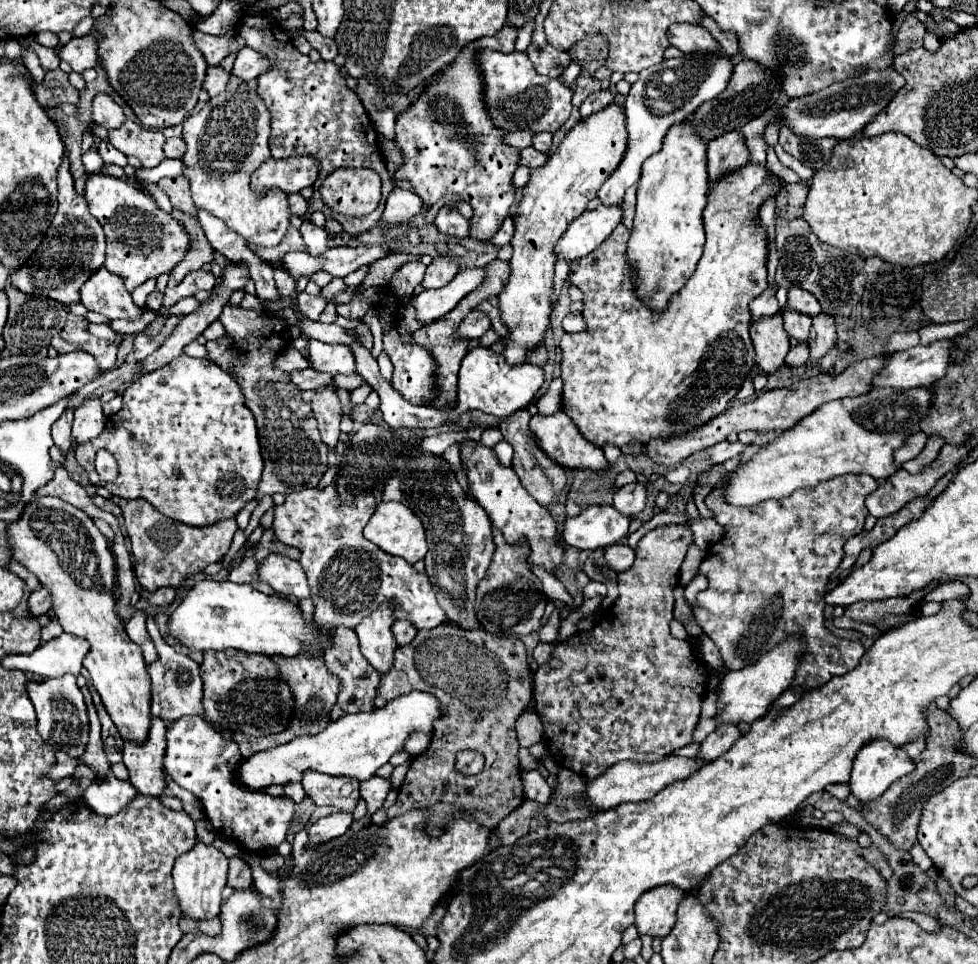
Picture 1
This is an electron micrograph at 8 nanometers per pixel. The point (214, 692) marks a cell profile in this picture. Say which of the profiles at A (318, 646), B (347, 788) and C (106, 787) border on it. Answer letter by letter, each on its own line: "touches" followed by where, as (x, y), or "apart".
A: touches (240, 650)
B: apart
C: apart

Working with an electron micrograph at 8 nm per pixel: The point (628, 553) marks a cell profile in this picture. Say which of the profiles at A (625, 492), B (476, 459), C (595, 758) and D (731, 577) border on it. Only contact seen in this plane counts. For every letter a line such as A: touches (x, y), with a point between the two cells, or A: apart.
A: apart
B: apart
C: touches (631, 564)
D: apart

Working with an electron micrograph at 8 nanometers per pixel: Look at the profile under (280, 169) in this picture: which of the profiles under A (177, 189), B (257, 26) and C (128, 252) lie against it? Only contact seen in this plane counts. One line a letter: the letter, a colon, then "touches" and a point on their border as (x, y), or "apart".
A: apart
B: touches (303, 155)
C: apart

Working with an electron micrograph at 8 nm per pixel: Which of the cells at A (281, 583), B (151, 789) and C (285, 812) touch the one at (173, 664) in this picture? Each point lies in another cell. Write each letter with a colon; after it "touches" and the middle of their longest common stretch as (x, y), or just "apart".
A: apart
B: touches (159, 717)
C: touches (188, 715)

